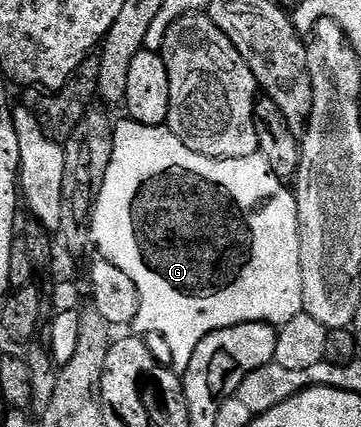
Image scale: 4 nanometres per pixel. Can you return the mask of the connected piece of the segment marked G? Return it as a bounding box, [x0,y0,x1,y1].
[91,119,305,375]

